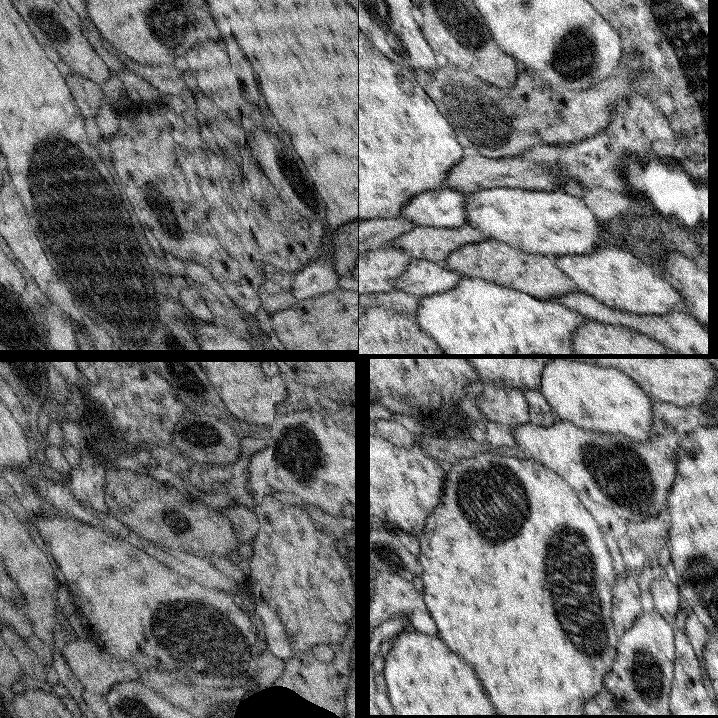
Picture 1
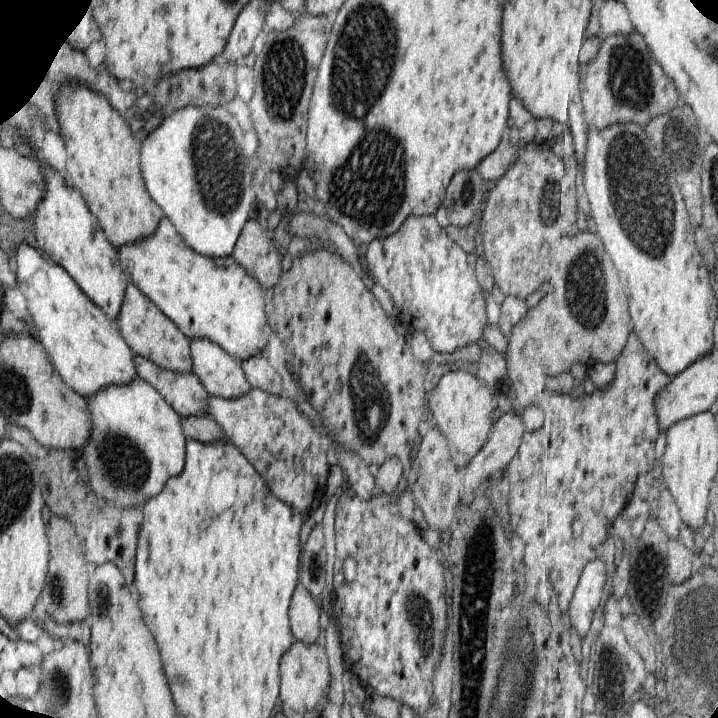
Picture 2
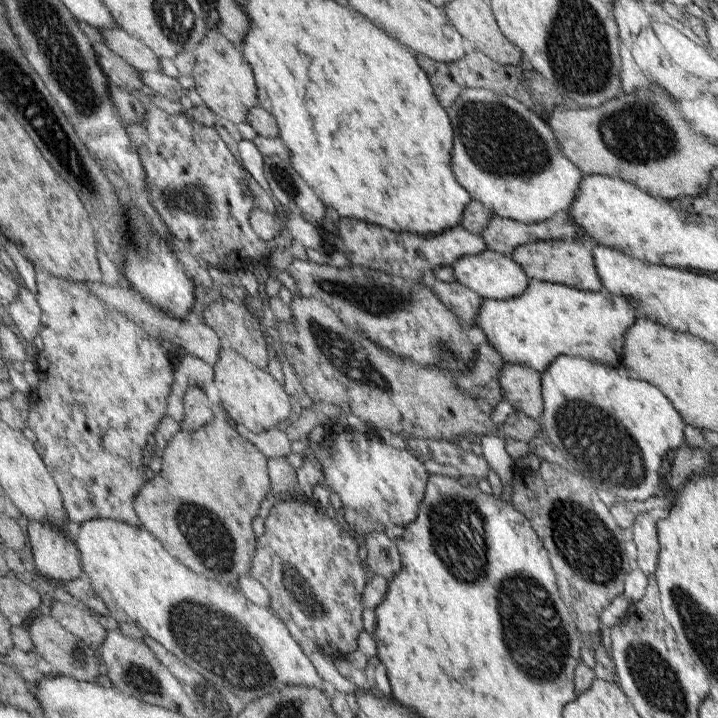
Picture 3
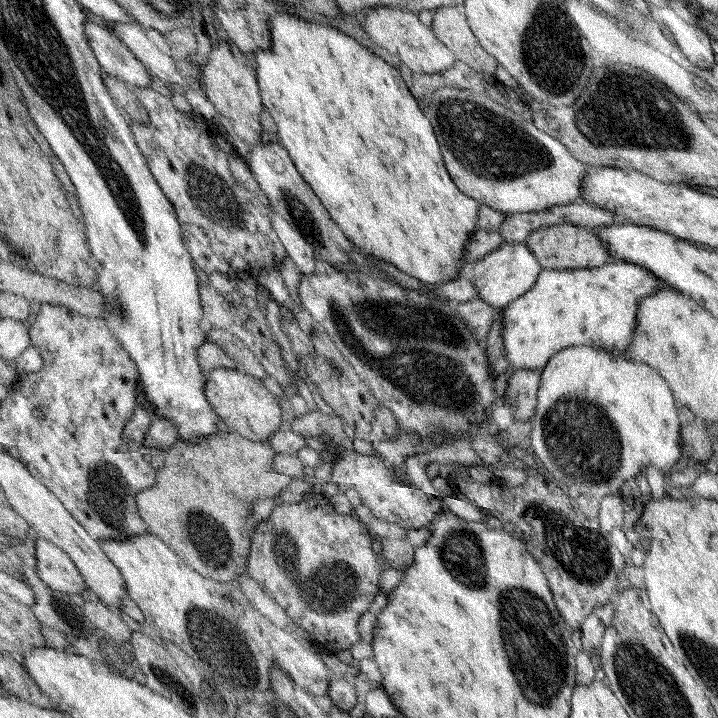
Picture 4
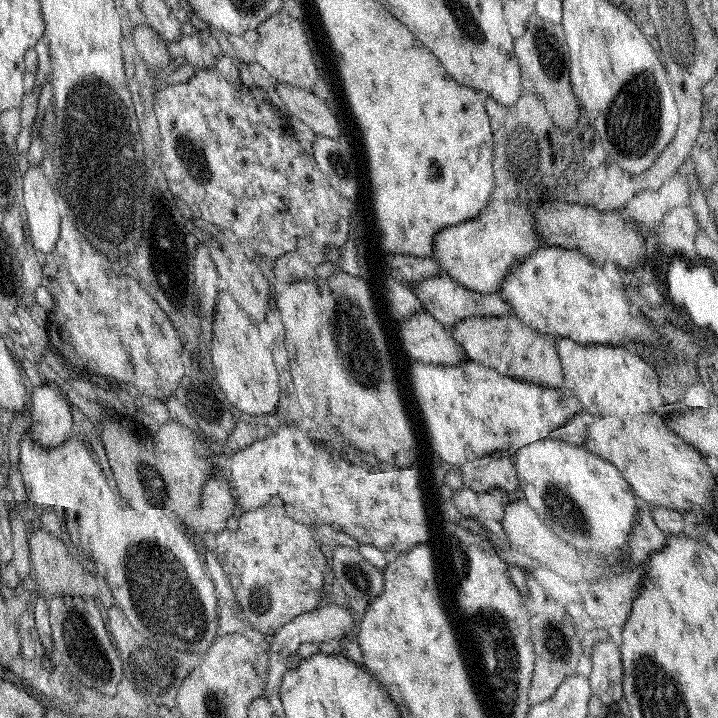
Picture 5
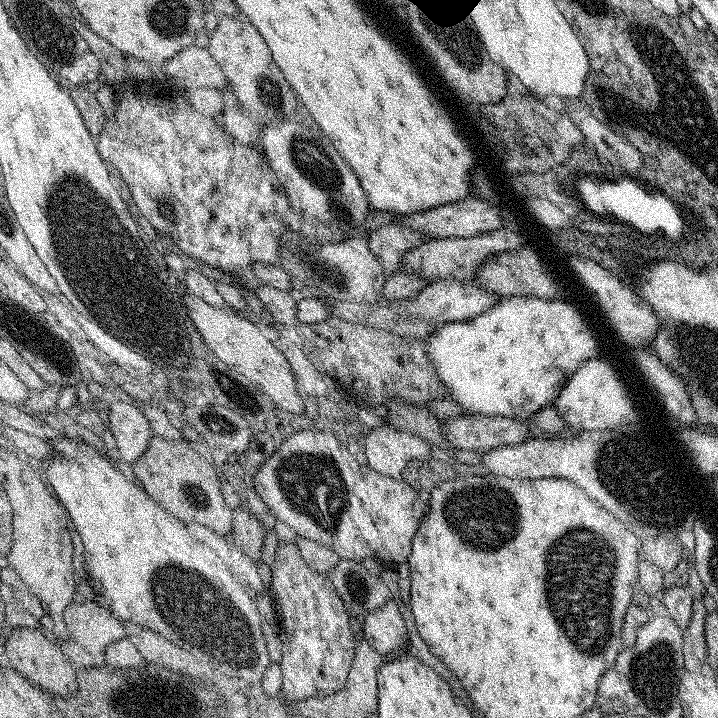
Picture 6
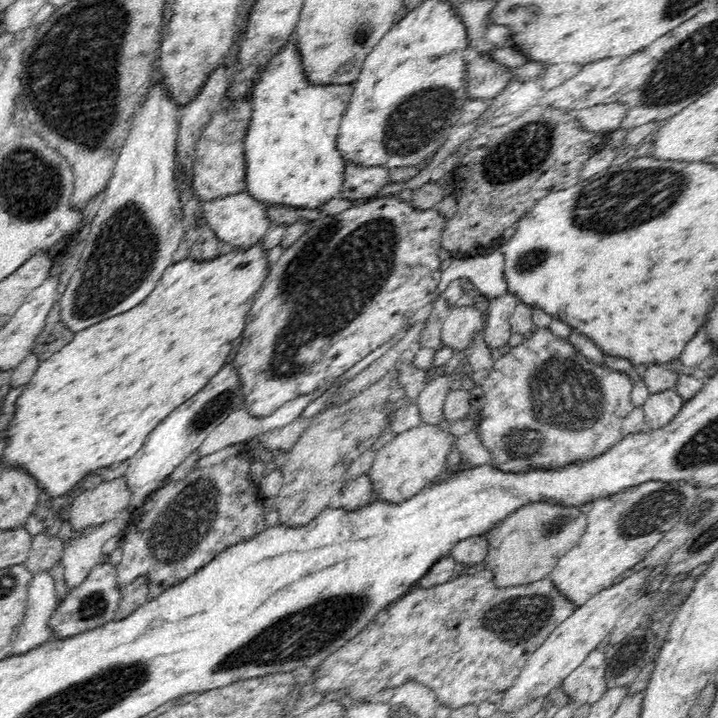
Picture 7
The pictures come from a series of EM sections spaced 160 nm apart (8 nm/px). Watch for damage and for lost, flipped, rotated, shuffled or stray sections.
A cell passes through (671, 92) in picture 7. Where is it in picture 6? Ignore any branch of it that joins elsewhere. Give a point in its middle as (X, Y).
(704, 705)

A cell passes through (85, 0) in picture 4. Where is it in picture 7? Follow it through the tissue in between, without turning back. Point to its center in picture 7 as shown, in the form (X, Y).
(42, 598)

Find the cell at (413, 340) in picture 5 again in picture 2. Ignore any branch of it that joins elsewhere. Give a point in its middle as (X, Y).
(221, 373)

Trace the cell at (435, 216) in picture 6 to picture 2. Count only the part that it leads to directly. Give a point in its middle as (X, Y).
(137, 444)

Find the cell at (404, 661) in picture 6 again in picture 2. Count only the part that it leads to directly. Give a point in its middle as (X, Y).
(544, 26)

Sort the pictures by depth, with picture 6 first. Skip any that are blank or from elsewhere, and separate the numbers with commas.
6, 1, 5, 2, 3, 4, 7

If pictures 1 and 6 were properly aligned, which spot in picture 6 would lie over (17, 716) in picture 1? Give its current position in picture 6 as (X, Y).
(0, 662)

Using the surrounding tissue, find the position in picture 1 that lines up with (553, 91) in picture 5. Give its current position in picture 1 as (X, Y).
(477, 56)

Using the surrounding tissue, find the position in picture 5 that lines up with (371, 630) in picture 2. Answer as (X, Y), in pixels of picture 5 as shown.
(243, 126)

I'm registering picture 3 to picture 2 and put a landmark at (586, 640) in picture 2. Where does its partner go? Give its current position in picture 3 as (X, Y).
(0, 249)

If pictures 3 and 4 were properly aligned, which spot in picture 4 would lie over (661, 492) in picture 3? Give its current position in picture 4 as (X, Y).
(637, 493)

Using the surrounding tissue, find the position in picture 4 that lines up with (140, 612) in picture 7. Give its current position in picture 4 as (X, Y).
(120, 110)

